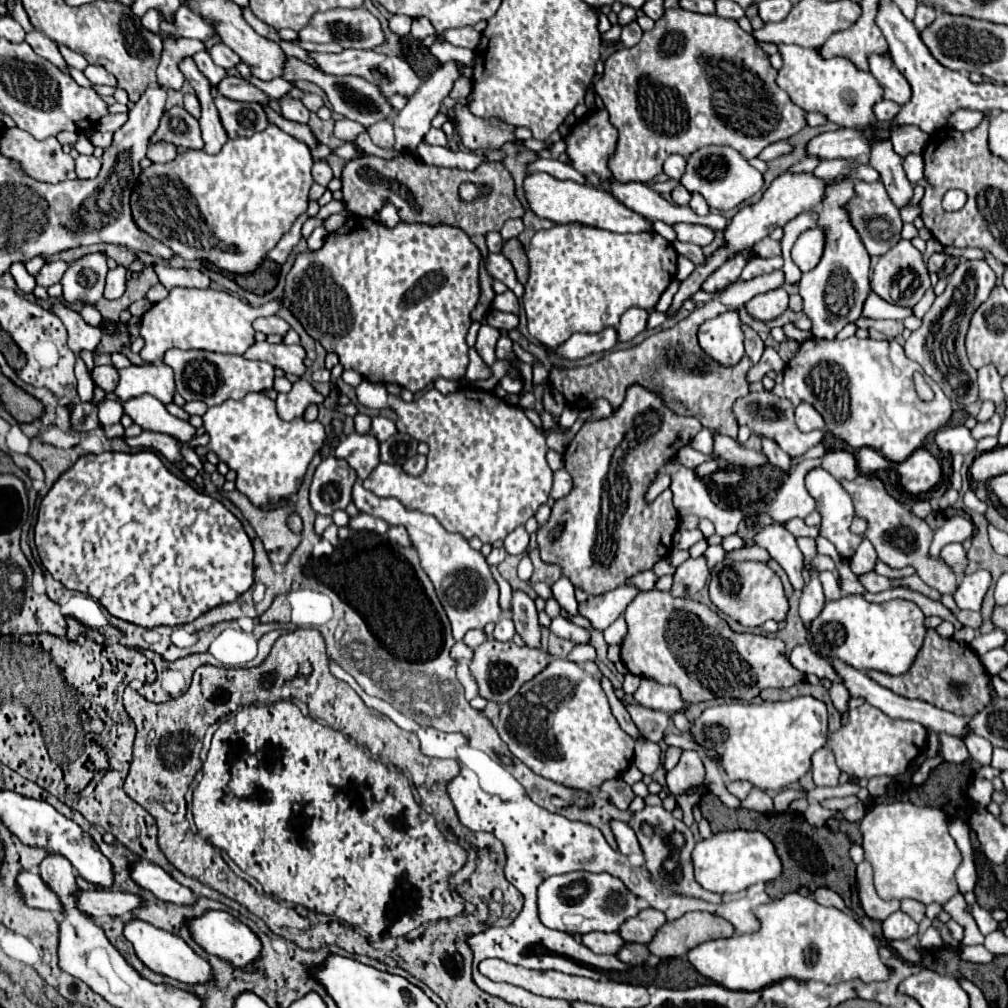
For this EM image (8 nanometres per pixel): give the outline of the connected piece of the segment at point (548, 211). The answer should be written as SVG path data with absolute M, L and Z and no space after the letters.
M530 173L524 179L524 195L530 205L530 209L540 217L548 219L556 225L566 225L566 223L584 223L592 225L598 229L614 231L614 233L640 233L640 231L650 231L650 221L646 221L642 215L634 213L632 209L624 207L618 203L608 191L596 189L590 185L580 185L574 181L560 181L554 179L548 173Z

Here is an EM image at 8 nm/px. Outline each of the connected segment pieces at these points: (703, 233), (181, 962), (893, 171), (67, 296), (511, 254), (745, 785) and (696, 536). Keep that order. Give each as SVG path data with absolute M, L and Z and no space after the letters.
M676 223L674 231L680 241L686 243L696 243L696 245L708 245L714 239L714 231L702 225L692 225L692 223Z
M128 921L126 927L124 927L124 935L134 945L138 959L148 969L152 969L154 973L172 977L172 979L176 979L180 983L188 983L188 985L210 983L210 979L214 979L212 965L206 959L202 959L200 955L196 955L180 937L176 937L176 935L172 935L168 931L156 929L150 923L144 923L144 921Z
M874 143L874 151L870 151L868 157L868 165L880 173L880 181L898 209L902 209L912 197L912 185L906 179L902 161L904 159L894 153L892 143Z
M88 253L76 261L72 261L62 275L62 297L68 305L80 303L96 303L104 295L104 279L108 273L106 253Z
M510 239L504 243L504 249L502 249L504 257L514 265L516 269L516 277L522 285L526 285L526 279L528 279L528 271L530 271L530 263L528 263L528 257L524 253L524 247L518 239Z
M730 781L728 783L728 791L738 797L738 799L744 799L750 791L752 791L752 785L748 781Z
M692 529L692 531L674 531L674 543L672 547L674 549L690 549L694 543L698 543L704 535L698 531L698 529Z

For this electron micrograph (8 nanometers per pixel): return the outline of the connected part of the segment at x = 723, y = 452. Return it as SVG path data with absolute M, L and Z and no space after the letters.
M714 433L714 455L718 455L730 465L746 467L746 469L760 467L766 461L762 453L742 449L734 439L730 439L728 435L718 435L718 433Z

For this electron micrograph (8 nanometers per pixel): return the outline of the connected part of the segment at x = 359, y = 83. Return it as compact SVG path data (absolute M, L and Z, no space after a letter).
M286 57L286 71L282 73L282 79L286 79L286 81L306 79L306 81L320 85L324 89L334 113L340 113L342 117L352 119L356 123L362 123L362 127L366 127L366 129L382 119L394 117L394 109L392 109L388 97L382 95L382 91L378 91L378 87L374 87L374 83L366 83L366 79L358 79L358 75L326 75L324 71L320 71L296 57Z

